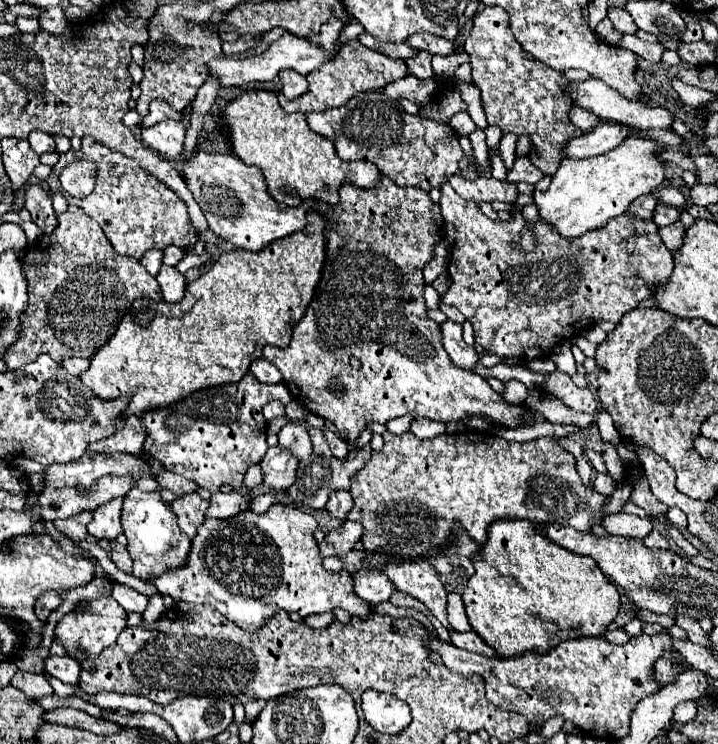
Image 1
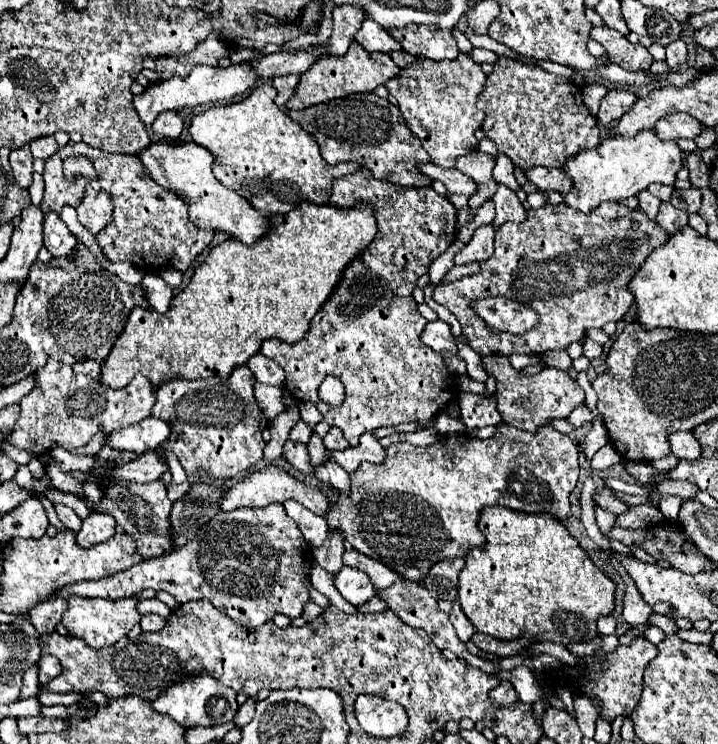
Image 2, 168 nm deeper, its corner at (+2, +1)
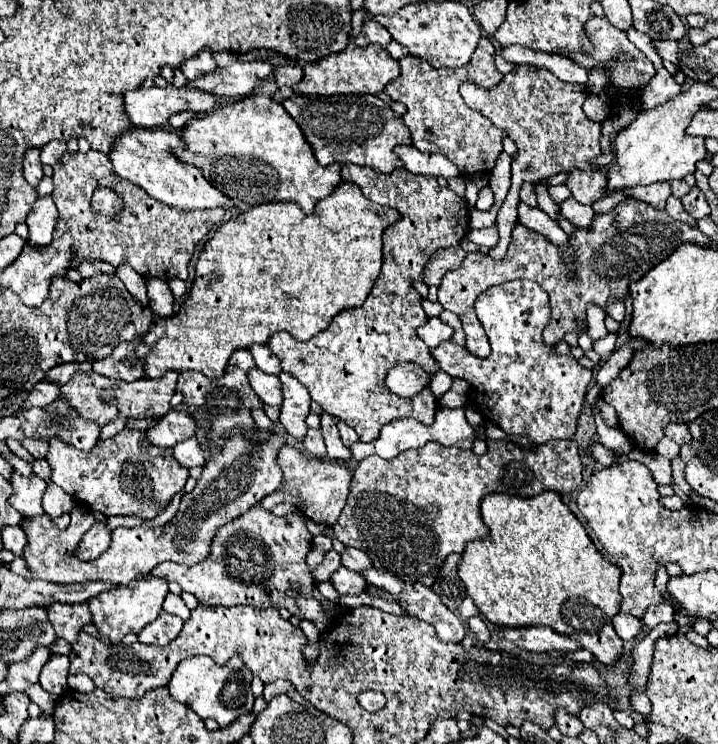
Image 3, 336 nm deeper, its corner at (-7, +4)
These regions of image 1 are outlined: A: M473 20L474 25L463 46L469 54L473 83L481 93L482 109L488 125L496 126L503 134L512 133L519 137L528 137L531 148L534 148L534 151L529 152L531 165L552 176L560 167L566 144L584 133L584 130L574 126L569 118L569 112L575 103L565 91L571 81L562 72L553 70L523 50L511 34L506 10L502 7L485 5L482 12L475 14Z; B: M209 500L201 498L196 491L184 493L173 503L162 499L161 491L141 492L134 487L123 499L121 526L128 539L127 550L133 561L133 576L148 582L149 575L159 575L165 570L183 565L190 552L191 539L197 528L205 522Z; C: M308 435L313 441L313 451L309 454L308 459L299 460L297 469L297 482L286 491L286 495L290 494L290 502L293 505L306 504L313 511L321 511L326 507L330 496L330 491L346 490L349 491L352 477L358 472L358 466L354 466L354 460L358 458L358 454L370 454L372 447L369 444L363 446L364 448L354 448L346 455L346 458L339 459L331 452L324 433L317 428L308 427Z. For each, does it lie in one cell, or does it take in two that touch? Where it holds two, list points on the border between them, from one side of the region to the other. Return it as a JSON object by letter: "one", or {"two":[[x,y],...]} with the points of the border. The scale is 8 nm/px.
{"A":"one","B":{"two":[[172,503],[171,507],[177,518],[178,525],[191,538]]},"C":"one"}

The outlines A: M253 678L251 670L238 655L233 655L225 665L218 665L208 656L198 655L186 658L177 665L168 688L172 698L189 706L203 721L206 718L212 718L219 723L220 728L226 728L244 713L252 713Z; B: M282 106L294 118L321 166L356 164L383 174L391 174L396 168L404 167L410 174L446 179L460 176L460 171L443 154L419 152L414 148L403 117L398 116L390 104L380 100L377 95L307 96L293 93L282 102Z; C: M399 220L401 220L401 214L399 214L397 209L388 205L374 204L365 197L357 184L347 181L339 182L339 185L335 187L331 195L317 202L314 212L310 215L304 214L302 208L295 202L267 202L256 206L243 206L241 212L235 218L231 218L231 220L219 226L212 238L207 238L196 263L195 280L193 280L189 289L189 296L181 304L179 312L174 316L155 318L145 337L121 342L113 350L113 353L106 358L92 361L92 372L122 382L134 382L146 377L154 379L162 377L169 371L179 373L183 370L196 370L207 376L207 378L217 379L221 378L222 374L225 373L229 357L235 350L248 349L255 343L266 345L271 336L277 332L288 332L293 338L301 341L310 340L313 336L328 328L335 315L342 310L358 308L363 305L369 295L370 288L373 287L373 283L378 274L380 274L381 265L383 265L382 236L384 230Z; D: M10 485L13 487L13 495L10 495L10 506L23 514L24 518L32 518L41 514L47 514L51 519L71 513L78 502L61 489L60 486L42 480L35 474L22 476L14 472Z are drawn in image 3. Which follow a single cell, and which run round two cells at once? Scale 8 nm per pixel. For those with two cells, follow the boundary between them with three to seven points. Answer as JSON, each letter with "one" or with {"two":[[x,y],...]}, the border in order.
{"A":"one","B":{"two":[[410,145],[401,143],[393,149],[394,154],[403,166]]},"C":{"two":[[142,338],[142,341],[149,349],[144,367],[146,376]]},"D":{"two":[[49,482],[42,493],[40,501],[44,513]]}}

